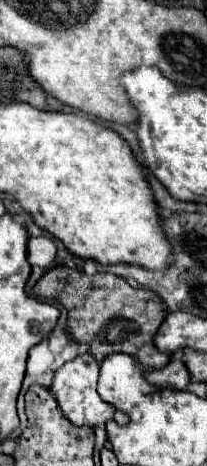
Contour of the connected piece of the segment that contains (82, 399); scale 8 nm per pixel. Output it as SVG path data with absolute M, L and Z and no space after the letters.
M80 354L74 360L66 362L60 370L56 370L54 380L52 380L52 388L50 392L54 394L58 406L62 408L64 416L76 424L76 426L100 426L108 420L114 418L116 408L112 404L106 404L98 392L96 392L96 384L98 384L98 372L100 372L100 362L90 354Z

